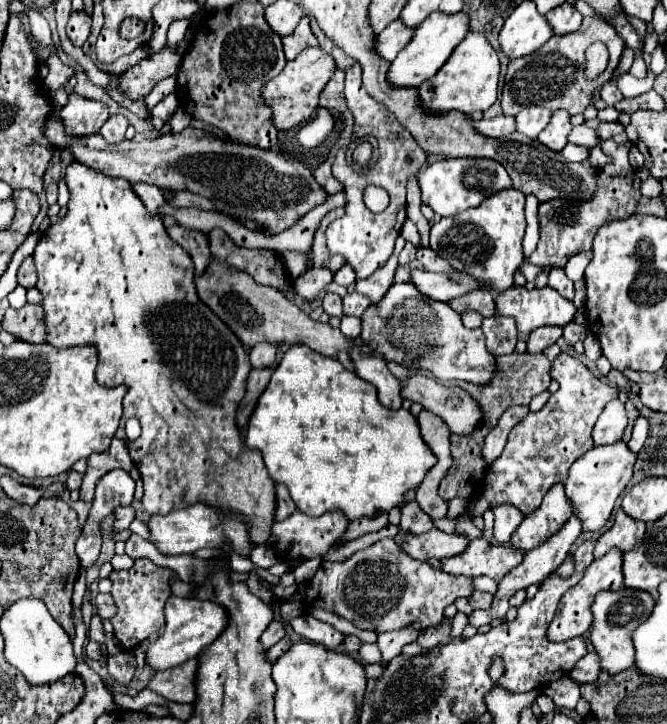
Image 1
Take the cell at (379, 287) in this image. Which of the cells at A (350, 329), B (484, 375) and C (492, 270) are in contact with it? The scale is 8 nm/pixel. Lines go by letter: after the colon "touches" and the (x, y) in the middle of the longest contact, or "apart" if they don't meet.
A: apart
B: touches (383, 296)
C: apart

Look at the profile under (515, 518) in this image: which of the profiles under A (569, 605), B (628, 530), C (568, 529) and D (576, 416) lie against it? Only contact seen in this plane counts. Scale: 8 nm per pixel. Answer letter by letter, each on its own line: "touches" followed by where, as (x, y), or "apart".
A: apart
B: apart
C: apart
D: touches (510, 504)

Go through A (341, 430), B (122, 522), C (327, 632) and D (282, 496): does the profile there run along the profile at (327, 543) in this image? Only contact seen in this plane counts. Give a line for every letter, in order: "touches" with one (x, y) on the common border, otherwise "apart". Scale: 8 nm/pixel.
A: touches (324, 513)
B: apart
C: apart
D: touches (286, 517)

